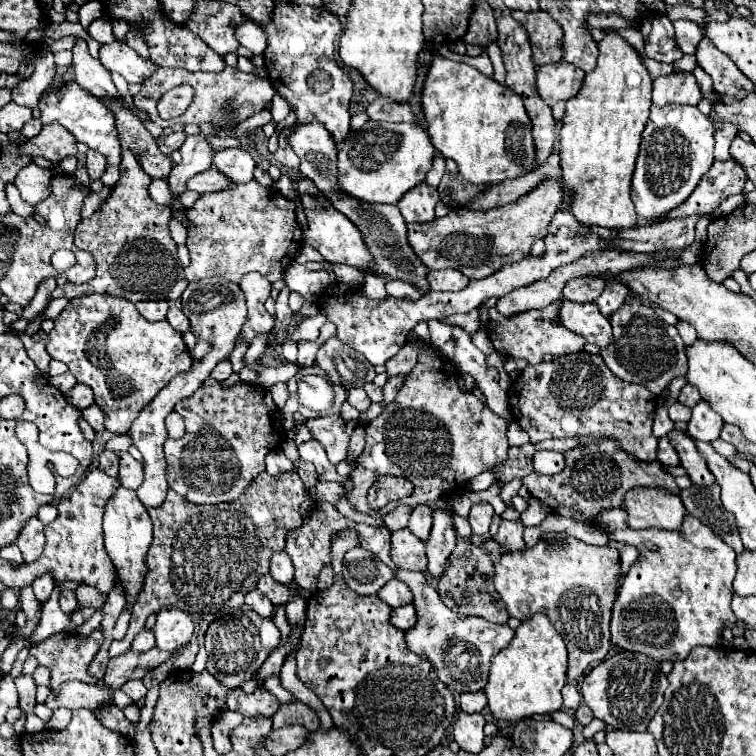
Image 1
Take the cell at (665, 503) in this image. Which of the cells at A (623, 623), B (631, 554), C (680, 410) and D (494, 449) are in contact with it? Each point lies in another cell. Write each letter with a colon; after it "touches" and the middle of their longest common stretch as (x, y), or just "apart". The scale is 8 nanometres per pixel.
A: touches (659, 528)
B: apart
C: apart
D: apart

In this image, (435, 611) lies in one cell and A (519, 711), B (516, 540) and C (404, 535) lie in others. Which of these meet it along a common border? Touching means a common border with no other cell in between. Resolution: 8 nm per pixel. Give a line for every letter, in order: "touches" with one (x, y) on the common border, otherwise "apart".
A: touches (493, 657)
B: apart
C: touches (411, 570)

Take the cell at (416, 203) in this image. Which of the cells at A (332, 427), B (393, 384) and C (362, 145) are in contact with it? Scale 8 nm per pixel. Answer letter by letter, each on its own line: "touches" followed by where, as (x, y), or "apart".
A: apart
B: apart
C: touches (409, 190)

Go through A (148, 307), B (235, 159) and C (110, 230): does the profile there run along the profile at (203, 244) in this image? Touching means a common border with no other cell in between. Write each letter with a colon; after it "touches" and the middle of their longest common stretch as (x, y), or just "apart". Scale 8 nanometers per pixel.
A: apart
B: touches (243, 182)
C: touches (185, 275)

